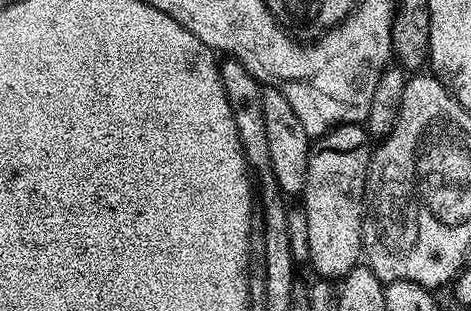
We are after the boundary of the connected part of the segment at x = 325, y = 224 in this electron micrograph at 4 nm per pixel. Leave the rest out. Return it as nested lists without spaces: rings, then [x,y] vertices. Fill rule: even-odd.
[[[362,124],[337,125],[312,144],[309,171],[301,194],[301,208],[309,223],[310,268],[315,268],[320,278],[342,279],[363,257],[363,218],[367,192],[367,168],[373,152],[369,134]]]

